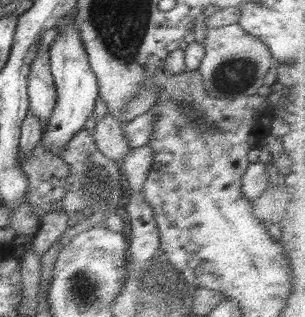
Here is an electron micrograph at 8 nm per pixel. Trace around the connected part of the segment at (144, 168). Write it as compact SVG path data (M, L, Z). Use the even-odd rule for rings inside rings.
M148 145L131 149L122 160L120 167L125 171L132 193L142 190L153 162L154 153Z

